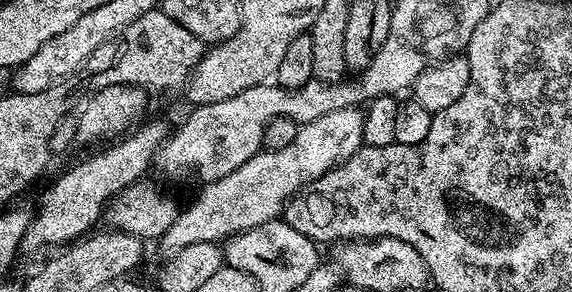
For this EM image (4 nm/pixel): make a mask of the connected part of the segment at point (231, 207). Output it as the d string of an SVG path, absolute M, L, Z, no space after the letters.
M348 107L347 109L335 109L335 113L327 113L323 117L315 117L315 121L302 123L297 128L295 141L287 145L287 149L278 151L266 151L264 149L257 152L235 173L227 173L227 177L216 179L214 183L204 184L197 195L197 200L189 208L178 210L177 219L167 229L167 233L162 235L160 246L169 247L173 251L183 249L187 245L196 243L220 244L229 238L230 235L238 235L241 231L246 231L252 227L258 227L264 223L270 223L284 212L286 203L306 187L311 181L323 177L333 167L339 166L343 161L347 161L362 147L364 110L361 107Z

